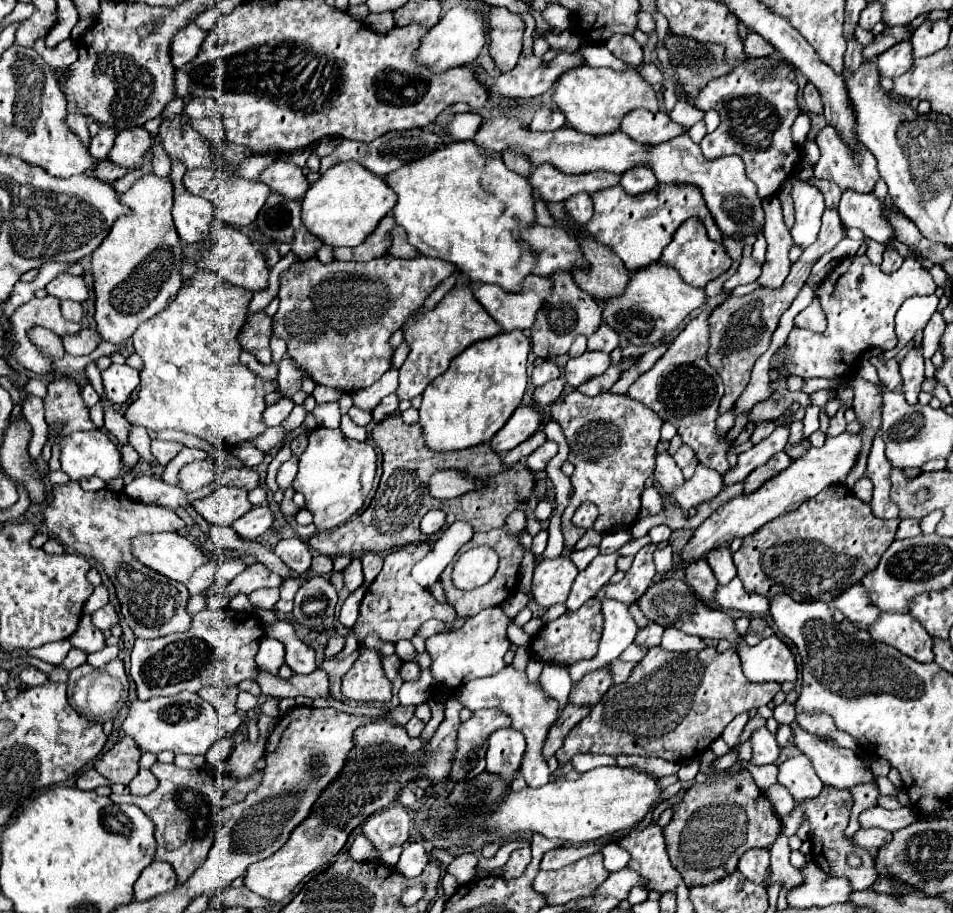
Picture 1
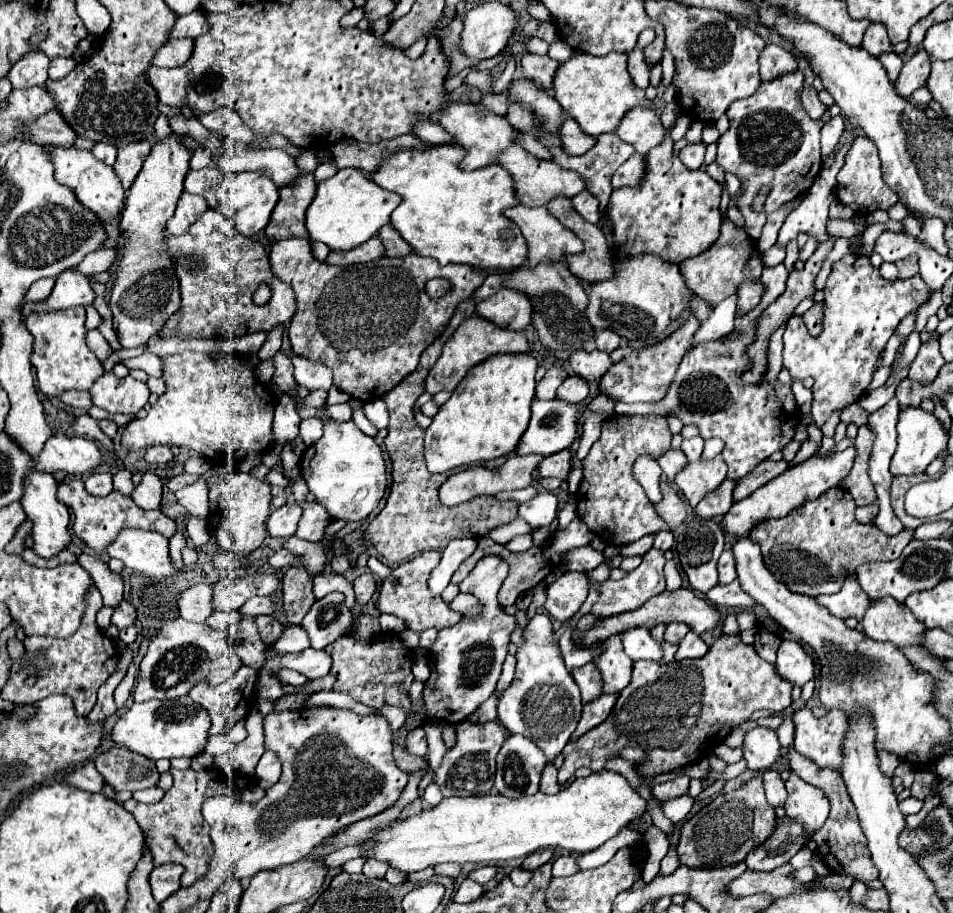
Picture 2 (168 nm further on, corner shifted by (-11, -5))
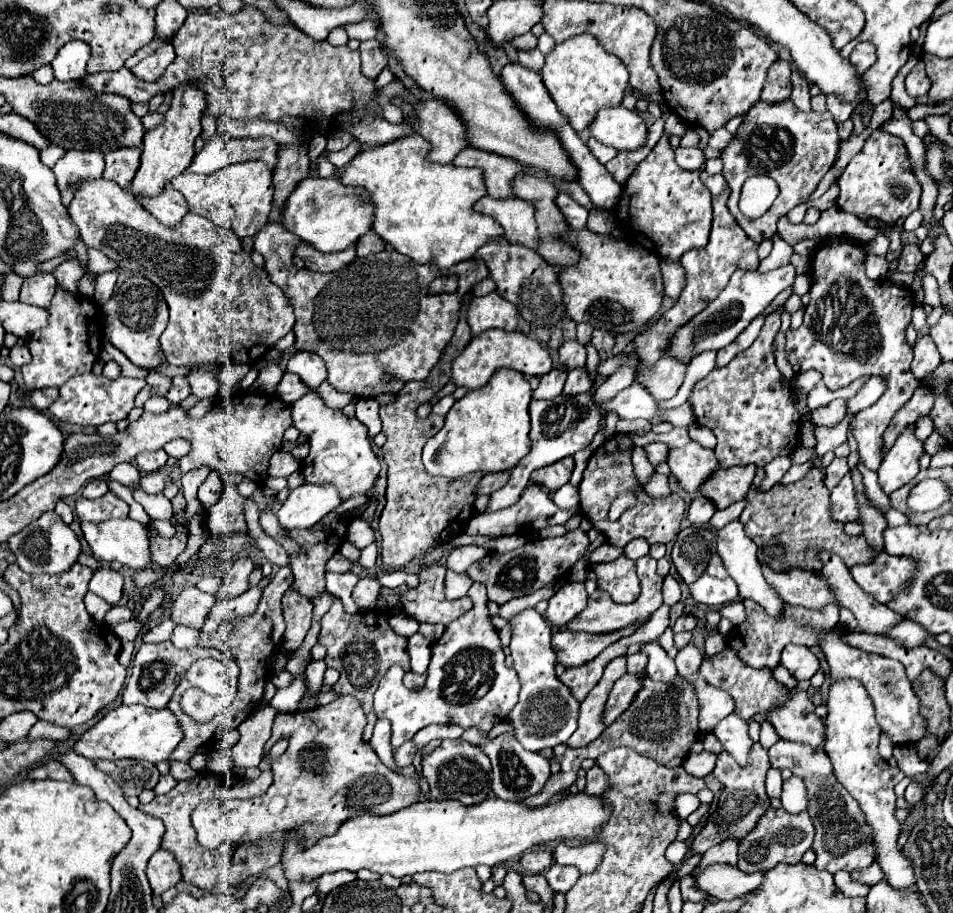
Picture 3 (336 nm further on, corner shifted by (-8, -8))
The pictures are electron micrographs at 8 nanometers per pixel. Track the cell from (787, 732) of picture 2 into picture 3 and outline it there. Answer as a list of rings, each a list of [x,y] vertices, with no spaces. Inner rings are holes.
[[[757,718],[759,720],[759,724],[761,724],[761,738],[759,738],[759,744],[763,746],[763,748],[771,748],[777,740],[779,740],[779,736],[777,736],[777,732],[773,730],[773,726],[769,726],[769,722],[765,720],[765,718]]]

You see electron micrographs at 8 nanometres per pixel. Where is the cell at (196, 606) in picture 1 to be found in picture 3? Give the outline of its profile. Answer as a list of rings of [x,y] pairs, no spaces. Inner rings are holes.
[[[165,618],[165,620],[161,620],[159,624],[155,624],[153,628],[149,628],[147,632],[145,632],[145,636],[143,636],[143,642],[151,642],[151,644],[159,644],[159,642],[165,642],[165,640],[169,640],[169,636],[171,636],[171,632],[173,632],[173,628],[175,628],[175,624],[173,624],[173,620],[169,620],[169,618]]]

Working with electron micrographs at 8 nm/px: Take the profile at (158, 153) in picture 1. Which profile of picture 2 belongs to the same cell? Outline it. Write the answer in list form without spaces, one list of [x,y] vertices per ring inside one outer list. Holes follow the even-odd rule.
[[[160,115],[160,117],[156,119],[156,137],[158,137],[158,139],[166,139],[166,137],[170,137],[170,135],[174,135],[174,131],[170,129],[168,117],[166,117],[166,115]]]

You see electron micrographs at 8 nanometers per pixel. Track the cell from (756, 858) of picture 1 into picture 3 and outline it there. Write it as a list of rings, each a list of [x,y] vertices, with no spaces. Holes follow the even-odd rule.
[[[769,808],[753,832],[745,836],[745,840],[739,840],[739,862],[737,868],[751,874],[751,872],[763,872],[769,868],[775,868],[777,864],[799,864],[803,854],[811,848],[813,842],[813,822],[807,812],[789,814],[785,808]]]

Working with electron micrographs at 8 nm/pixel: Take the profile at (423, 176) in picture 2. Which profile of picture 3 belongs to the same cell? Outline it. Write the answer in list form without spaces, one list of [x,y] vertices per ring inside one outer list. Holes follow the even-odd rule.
[[[411,134],[399,140],[369,146],[361,150],[341,172],[339,182],[347,186],[361,186],[369,192],[369,200],[373,204],[373,232],[381,236],[393,250],[409,256],[417,264],[433,262],[437,268],[449,268],[461,260],[469,260],[475,252],[489,240],[503,236],[499,224],[491,218],[473,212],[473,204],[487,194],[483,176],[479,168],[459,168],[455,164],[433,164],[425,156],[429,152],[429,144],[421,140],[421,136]]]

